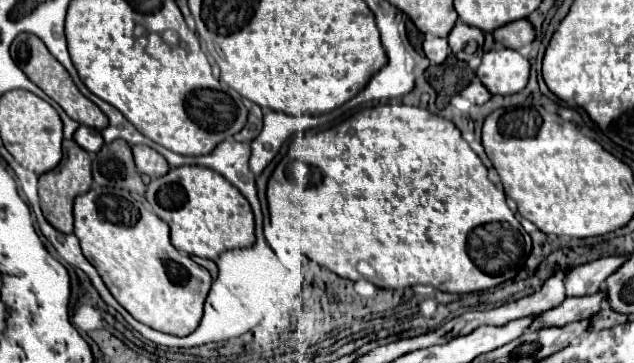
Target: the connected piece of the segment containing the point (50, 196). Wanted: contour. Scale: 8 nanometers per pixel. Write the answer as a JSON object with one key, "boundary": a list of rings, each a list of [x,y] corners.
{"boundary":[[[66,139],[62,143],[62,151],[64,151],[64,157],[58,163],[58,167],[54,167],[48,173],[42,173],[42,177],[38,179],[38,195],[40,195],[40,207],[42,207],[46,221],[60,233],[72,233],[72,229],[74,229],[74,219],[72,219],[74,197],[78,197],[80,193],[86,193],[92,185],[90,155],[84,149],[80,149],[72,139]]]}

